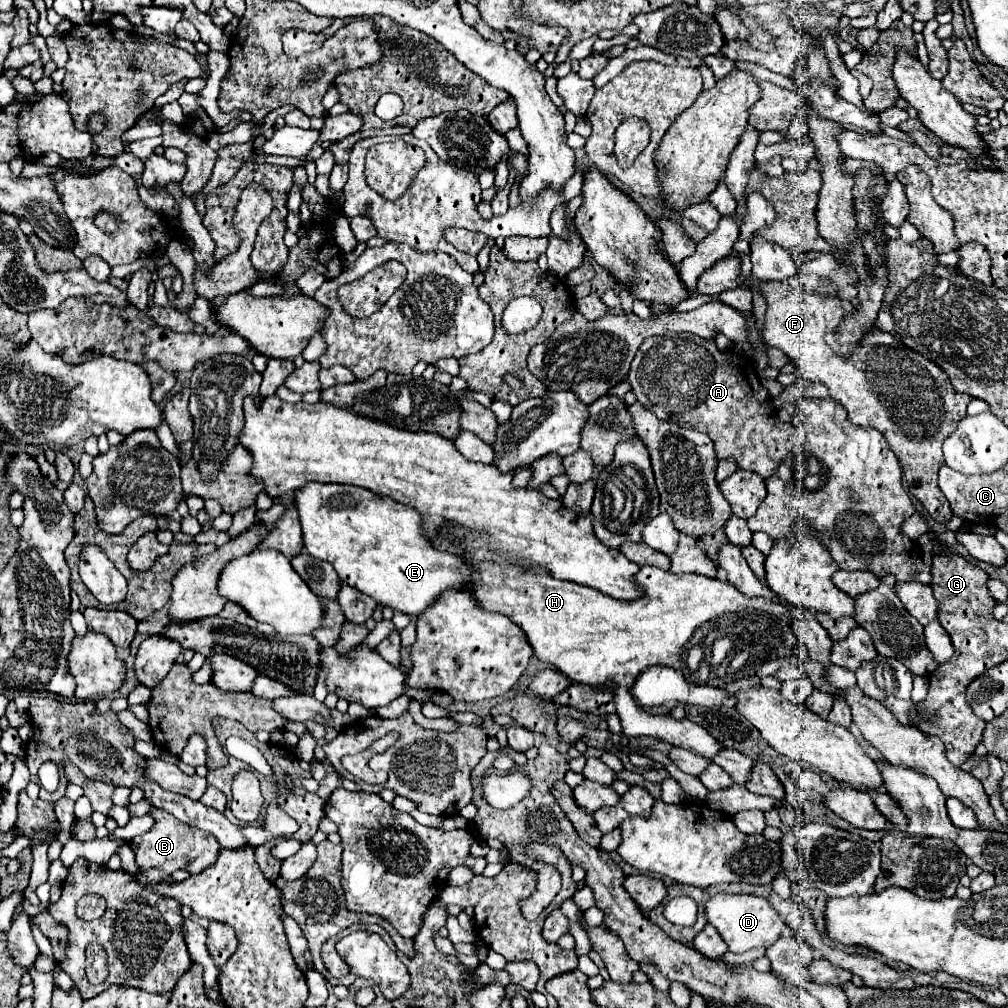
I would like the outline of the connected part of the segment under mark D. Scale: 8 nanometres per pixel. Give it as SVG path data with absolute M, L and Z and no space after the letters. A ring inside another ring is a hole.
M716 893L704 905L708 925L712 925L720 937L726 941L732 953L746 953L758 947L770 947L782 933L784 921L772 909L764 897L754 895L736 895L736 893Z

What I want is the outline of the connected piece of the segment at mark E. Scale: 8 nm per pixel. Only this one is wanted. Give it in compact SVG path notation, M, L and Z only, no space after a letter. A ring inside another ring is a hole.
M306 483L294 491L302 525L304 551L332 563L342 583L372 597L378 605L420 615L444 589L464 587L464 563L458 555L438 551L422 535L420 513L394 499L380 499L360 487Z

